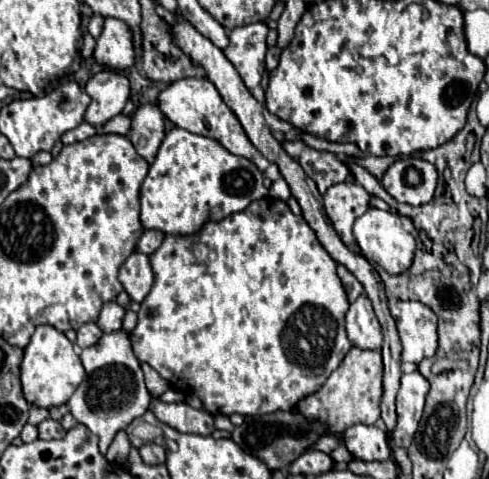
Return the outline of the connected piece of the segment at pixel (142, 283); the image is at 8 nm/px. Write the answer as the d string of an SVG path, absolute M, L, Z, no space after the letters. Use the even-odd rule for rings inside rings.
M134 251L120 267L118 279L124 287L124 291L130 295L130 299L136 303L142 303L154 283L154 271L150 267L148 257L144 253Z

